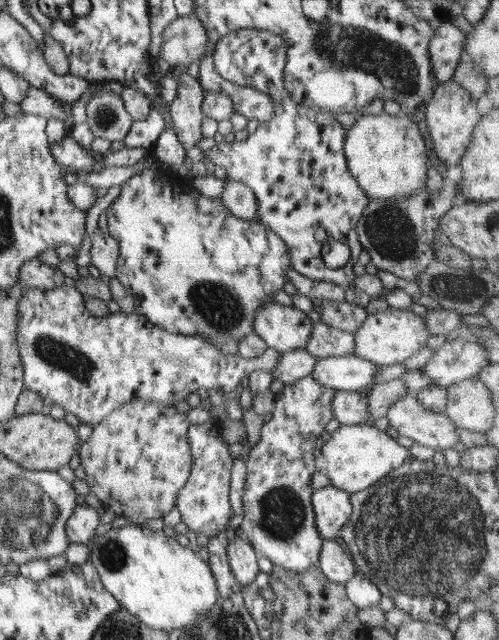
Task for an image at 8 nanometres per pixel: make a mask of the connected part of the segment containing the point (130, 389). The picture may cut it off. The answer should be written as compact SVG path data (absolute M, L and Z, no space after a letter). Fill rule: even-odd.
M67 282L62 286L56 287L50 290L41 290L37 288L29 287L24 291L19 302L18 314L20 315L20 321L18 321L18 348L20 349L21 365L23 367L24 375L24 387L29 389L33 393L37 393L41 397L41 401L45 407L45 411L51 409L53 405L60 406L65 413L73 414L79 419L80 424L97 426L101 423L102 419L109 416L111 412L119 408L119 405L131 402L132 400L145 400L147 402L156 402L167 405L174 405L175 402L183 402L187 400L191 393L198 393L200 389L205 391L221 391L225 398L233 398L237 396L236 388L240 382L242 382L245 375L251 375L256 370L265 372L273 372L273 368L279 364L280 352L273 348L267 348L266 352L259 357L253 357L253 359L244 359L244 357L236 355L225 355L222 351L219 351L212 343L209 343L206 339L199 336L177 334L161 327L153 325L144 314L135 311L133 313L112 313L97 317L85 307L84 294L81 292L80 287L71 282Z

